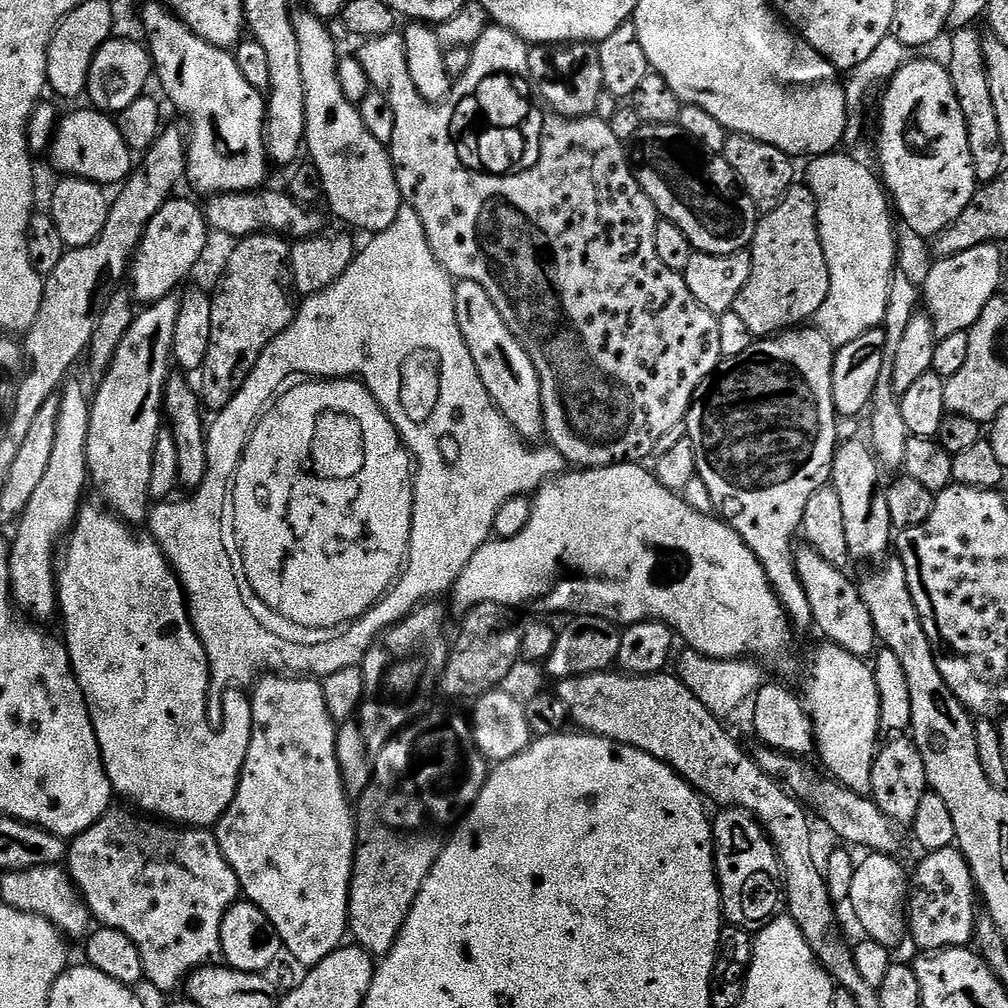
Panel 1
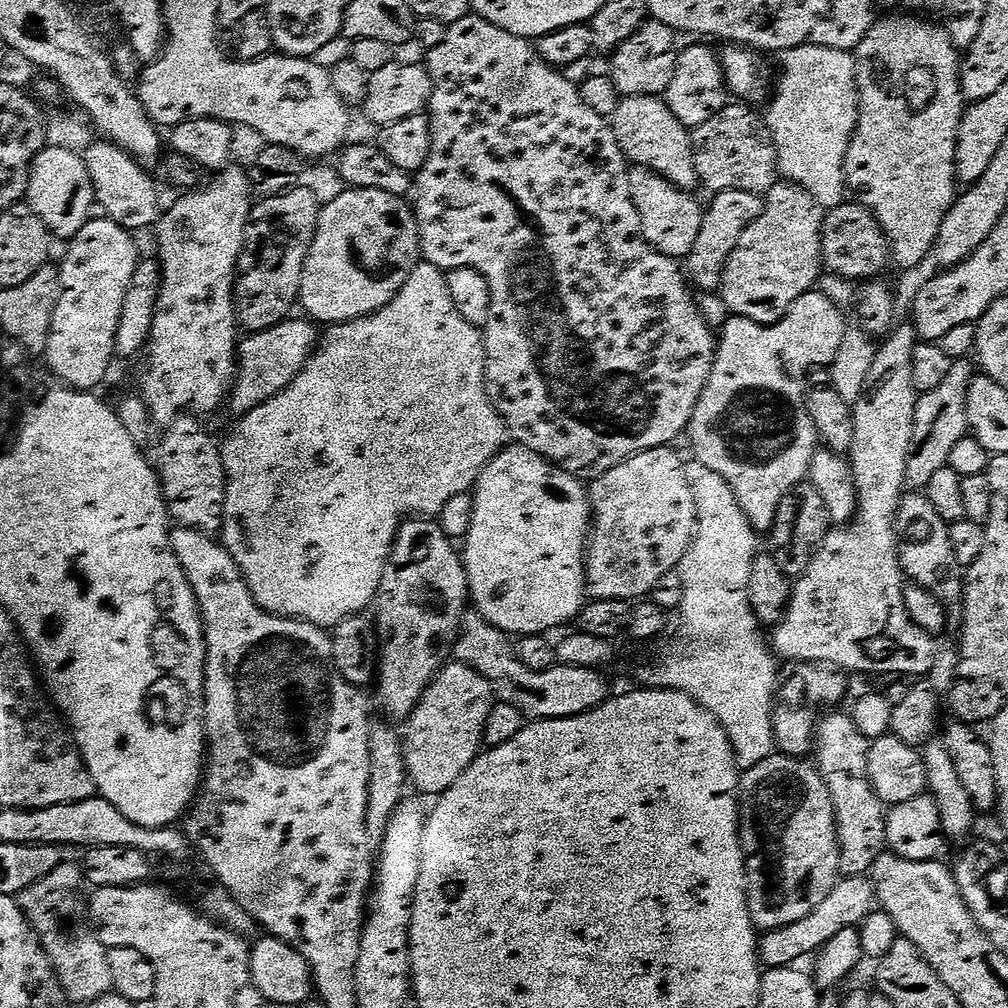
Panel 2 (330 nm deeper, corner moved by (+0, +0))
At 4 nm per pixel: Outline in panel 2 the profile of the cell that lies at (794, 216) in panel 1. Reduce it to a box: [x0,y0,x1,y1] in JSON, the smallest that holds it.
[719,182,825,324]

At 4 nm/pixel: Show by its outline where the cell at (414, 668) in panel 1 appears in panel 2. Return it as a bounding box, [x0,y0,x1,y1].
[374,518,470,721]

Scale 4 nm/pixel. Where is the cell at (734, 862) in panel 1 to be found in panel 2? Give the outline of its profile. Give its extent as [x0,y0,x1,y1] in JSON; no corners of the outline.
[740,754,840,930]

